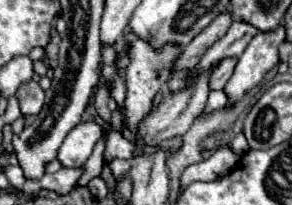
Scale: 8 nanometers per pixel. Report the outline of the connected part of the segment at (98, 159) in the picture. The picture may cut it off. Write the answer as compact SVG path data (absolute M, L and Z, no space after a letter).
M109 125L108 129L102 136L102 140L98 140L96 142L96 152L86 160L86 164L82 166L84 168L84 174L82 174L82 178L80 178L80 186L88 186L88 182L94 178L94 176L98 176L100 172L102 172L102 168L104 168L104 160L102 160L102 152L104 152L106 134L112 130L112 126Z

